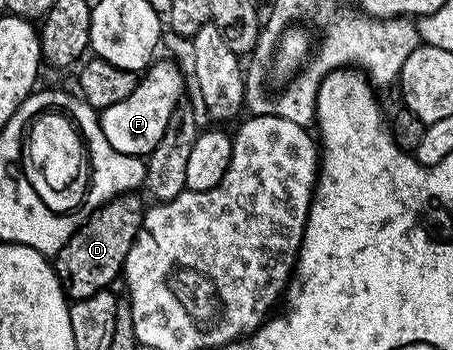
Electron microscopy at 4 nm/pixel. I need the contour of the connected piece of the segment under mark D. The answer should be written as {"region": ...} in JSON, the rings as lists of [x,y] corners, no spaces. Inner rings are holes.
{"region":[[[135,192],[116,194],[104,206],[99,206],[73,232],[57,255],[57,273],[63,289],[71,300],[88,298],[108,289],[114,278],[123,273],[125,260],[135,249],[137,239],[145,226],[145,206]]]}

